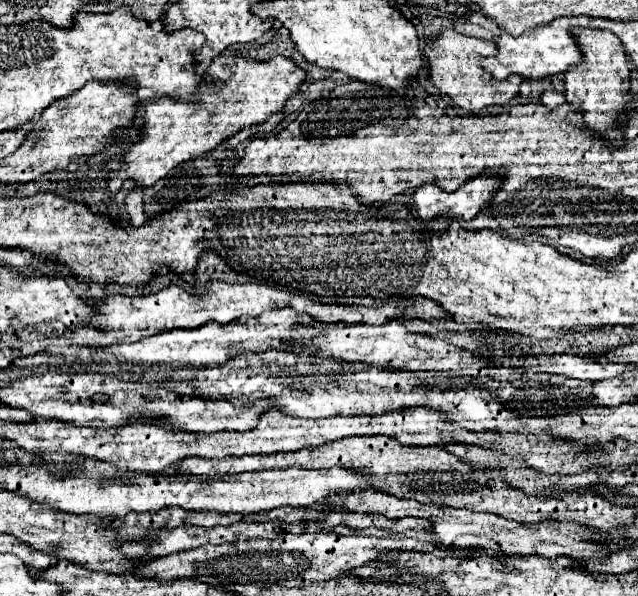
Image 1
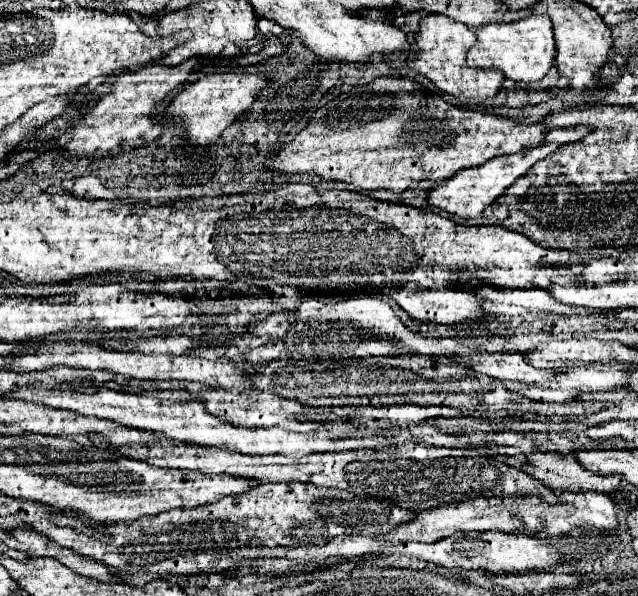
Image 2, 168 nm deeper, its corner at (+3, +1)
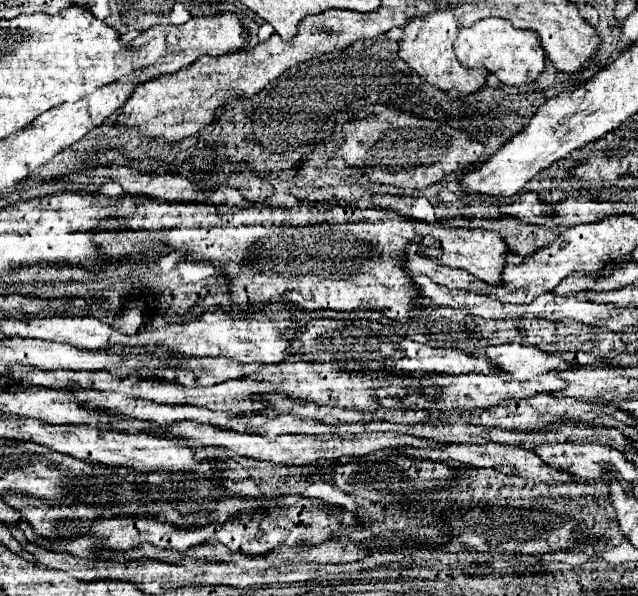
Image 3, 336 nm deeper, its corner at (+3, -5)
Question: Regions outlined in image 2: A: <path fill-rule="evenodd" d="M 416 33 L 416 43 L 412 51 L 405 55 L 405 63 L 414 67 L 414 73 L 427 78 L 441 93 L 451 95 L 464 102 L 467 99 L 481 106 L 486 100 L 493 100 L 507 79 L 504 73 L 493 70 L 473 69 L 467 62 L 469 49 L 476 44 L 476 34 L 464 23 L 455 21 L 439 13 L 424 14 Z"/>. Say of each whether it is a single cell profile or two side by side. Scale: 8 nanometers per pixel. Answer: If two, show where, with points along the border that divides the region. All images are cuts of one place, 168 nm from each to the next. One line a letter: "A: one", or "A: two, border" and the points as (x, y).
A: one

